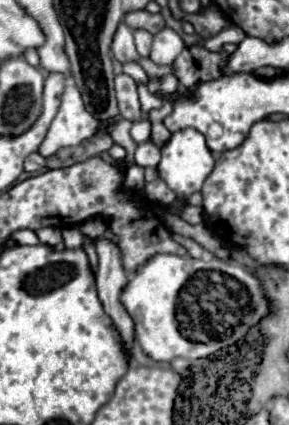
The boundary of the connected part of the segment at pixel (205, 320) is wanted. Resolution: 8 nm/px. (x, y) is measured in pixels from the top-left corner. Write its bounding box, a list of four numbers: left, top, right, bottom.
[119,254,269,362]

